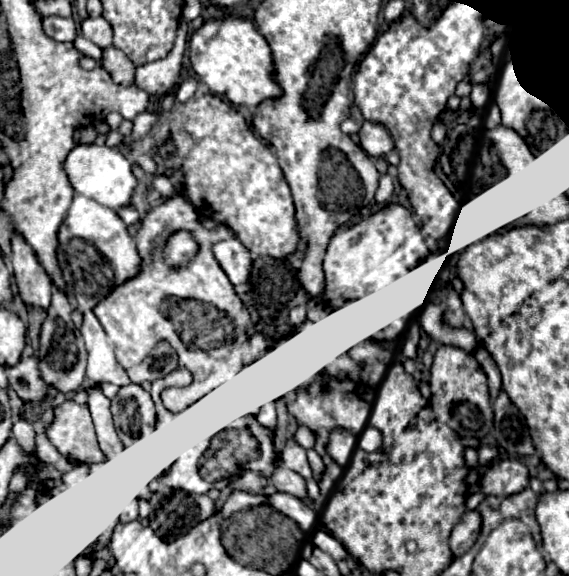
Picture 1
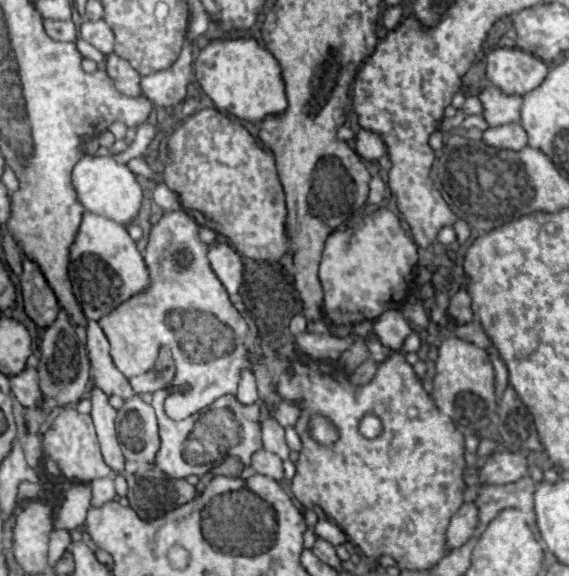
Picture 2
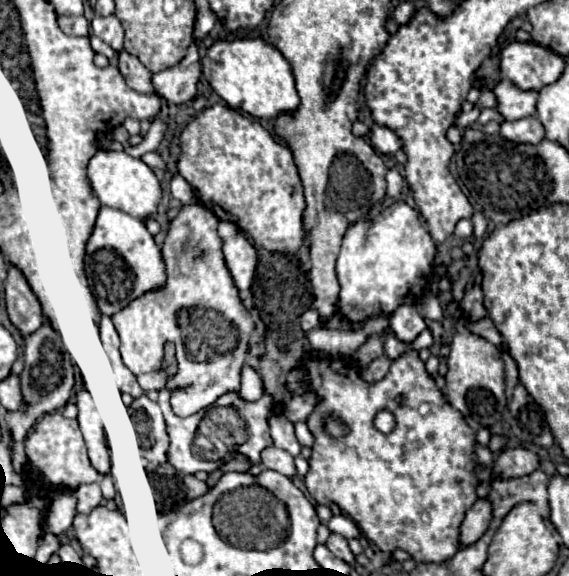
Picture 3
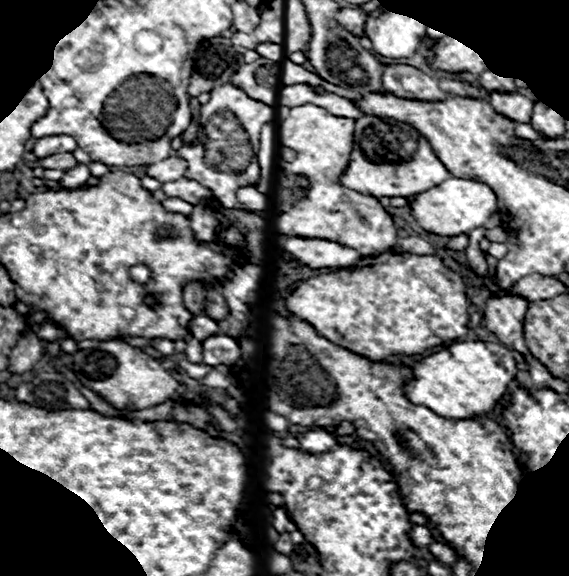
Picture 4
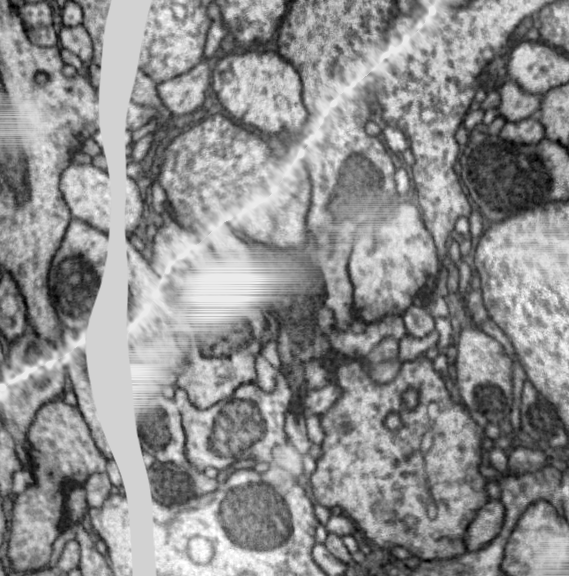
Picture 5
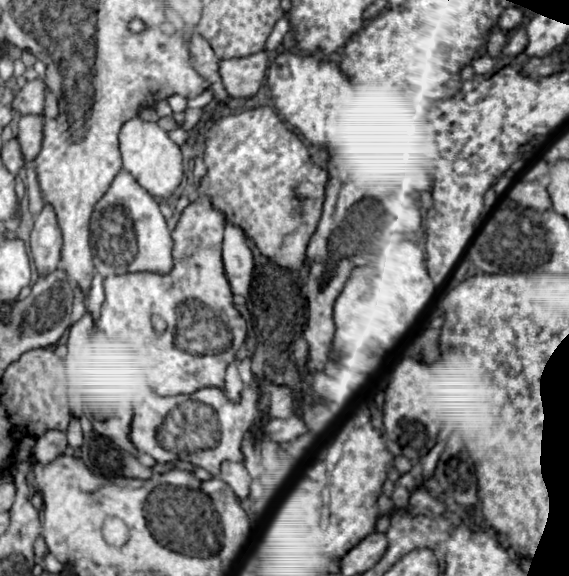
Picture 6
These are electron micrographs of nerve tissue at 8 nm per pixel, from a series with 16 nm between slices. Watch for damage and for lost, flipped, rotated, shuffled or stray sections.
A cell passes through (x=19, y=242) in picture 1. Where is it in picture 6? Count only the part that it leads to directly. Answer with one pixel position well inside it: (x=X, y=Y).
(x=47, y=239)

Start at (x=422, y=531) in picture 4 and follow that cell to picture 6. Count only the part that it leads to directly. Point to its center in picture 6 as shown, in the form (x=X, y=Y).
(x=483, y=65)

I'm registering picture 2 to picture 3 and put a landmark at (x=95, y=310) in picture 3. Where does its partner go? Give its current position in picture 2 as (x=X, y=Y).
(x=81, y=315)

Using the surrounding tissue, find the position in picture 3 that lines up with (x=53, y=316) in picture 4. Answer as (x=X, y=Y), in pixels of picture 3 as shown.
(x=469, y=463)

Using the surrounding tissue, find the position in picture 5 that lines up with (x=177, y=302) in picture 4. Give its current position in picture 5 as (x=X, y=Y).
(x=399, y=378)

